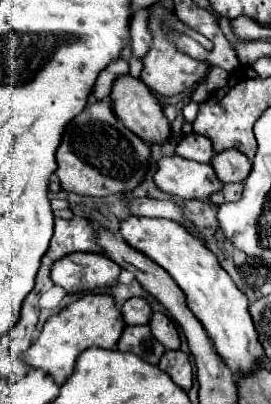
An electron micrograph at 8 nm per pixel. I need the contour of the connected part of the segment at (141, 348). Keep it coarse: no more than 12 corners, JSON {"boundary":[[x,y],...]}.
{"boundary":[[148,325],[126,327],[118,345],[150,365],[166,351]]}

